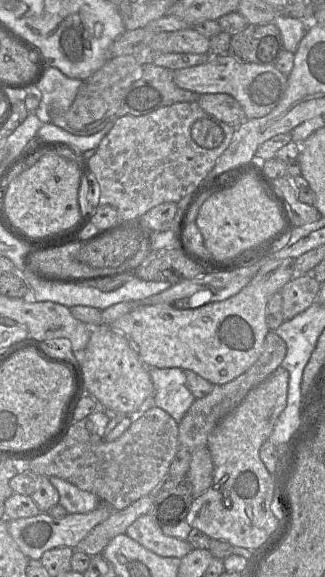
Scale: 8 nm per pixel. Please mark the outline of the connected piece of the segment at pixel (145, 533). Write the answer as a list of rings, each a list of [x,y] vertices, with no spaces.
[[[150,514],[137,518],[127,528],[125,534],[161,557],[182,559],[193,550],[187,540],[165,535],[158,522]]]

